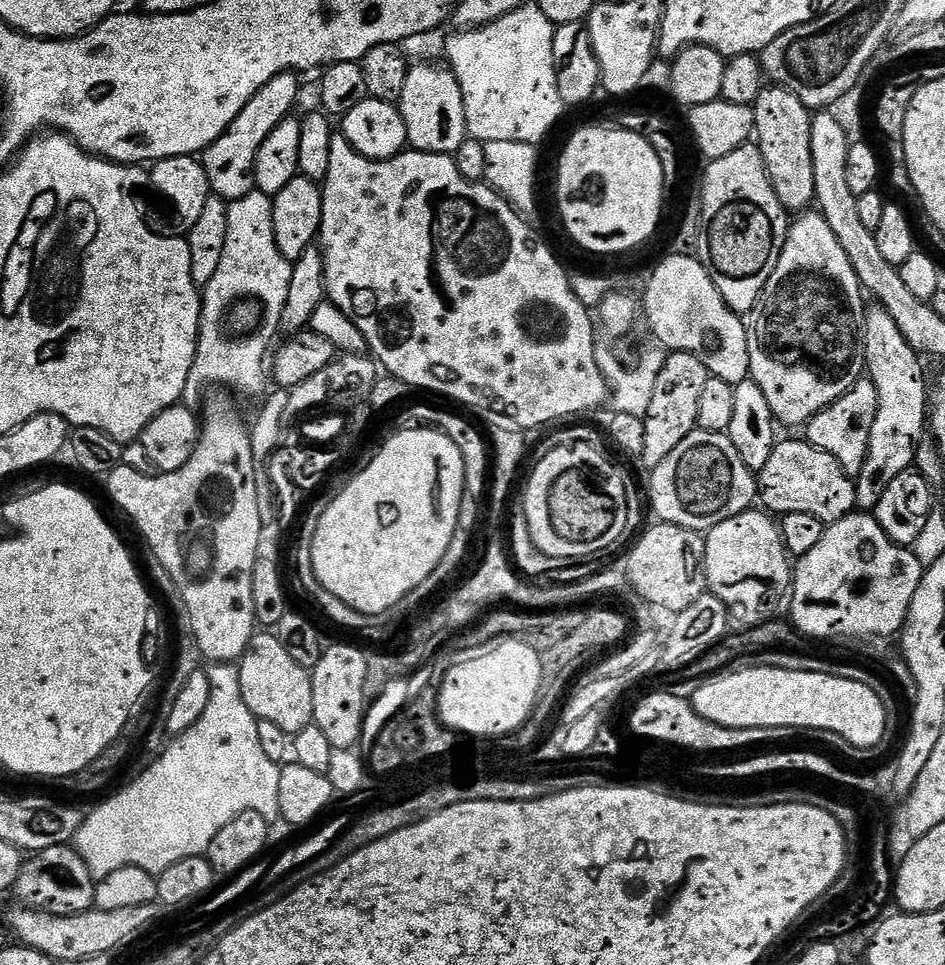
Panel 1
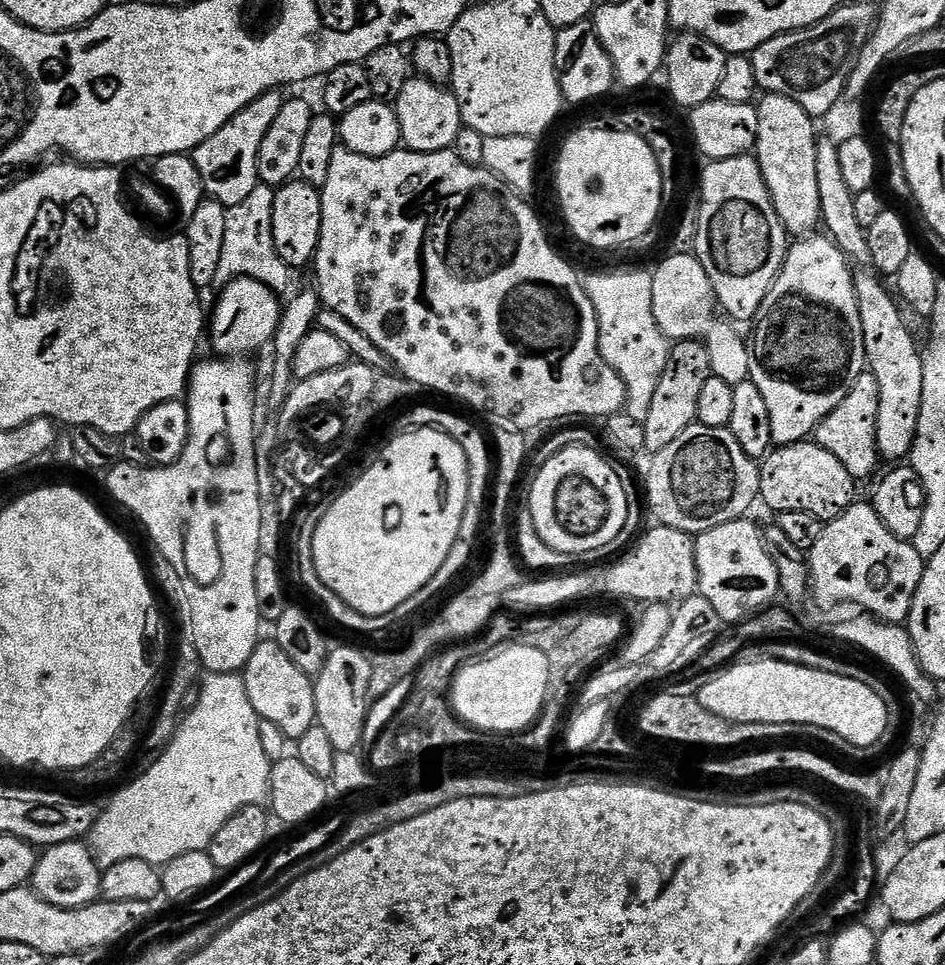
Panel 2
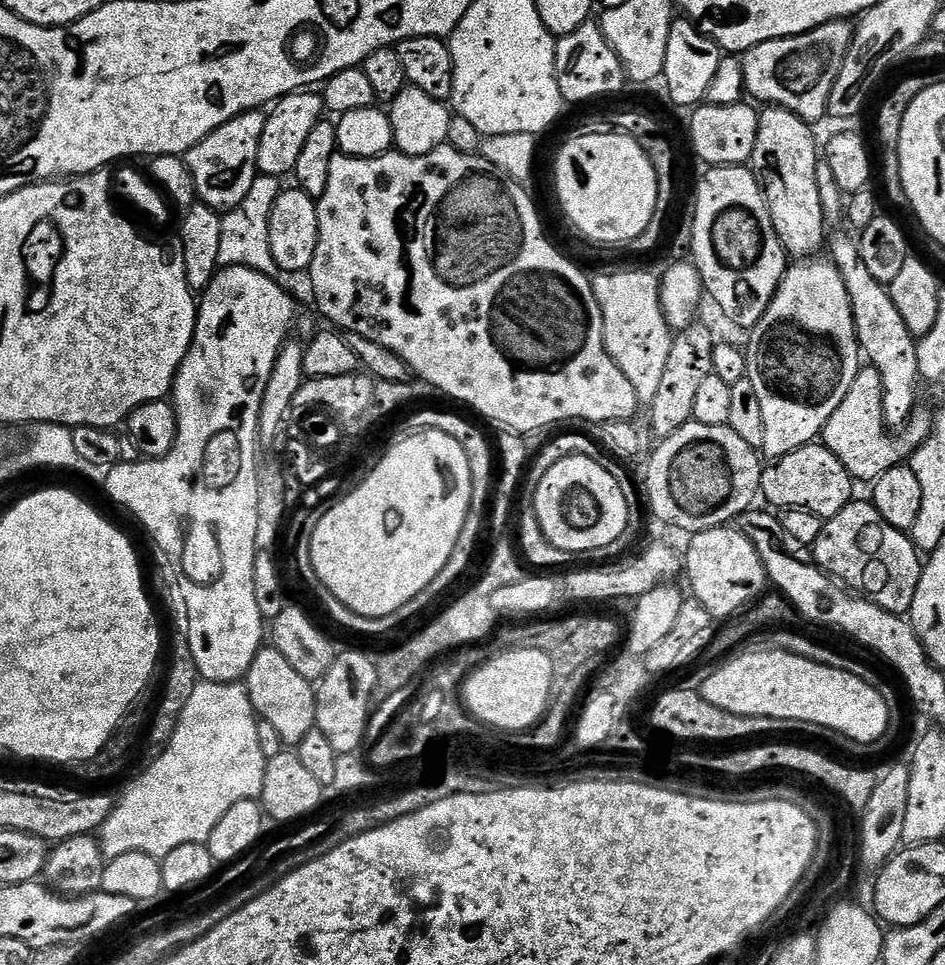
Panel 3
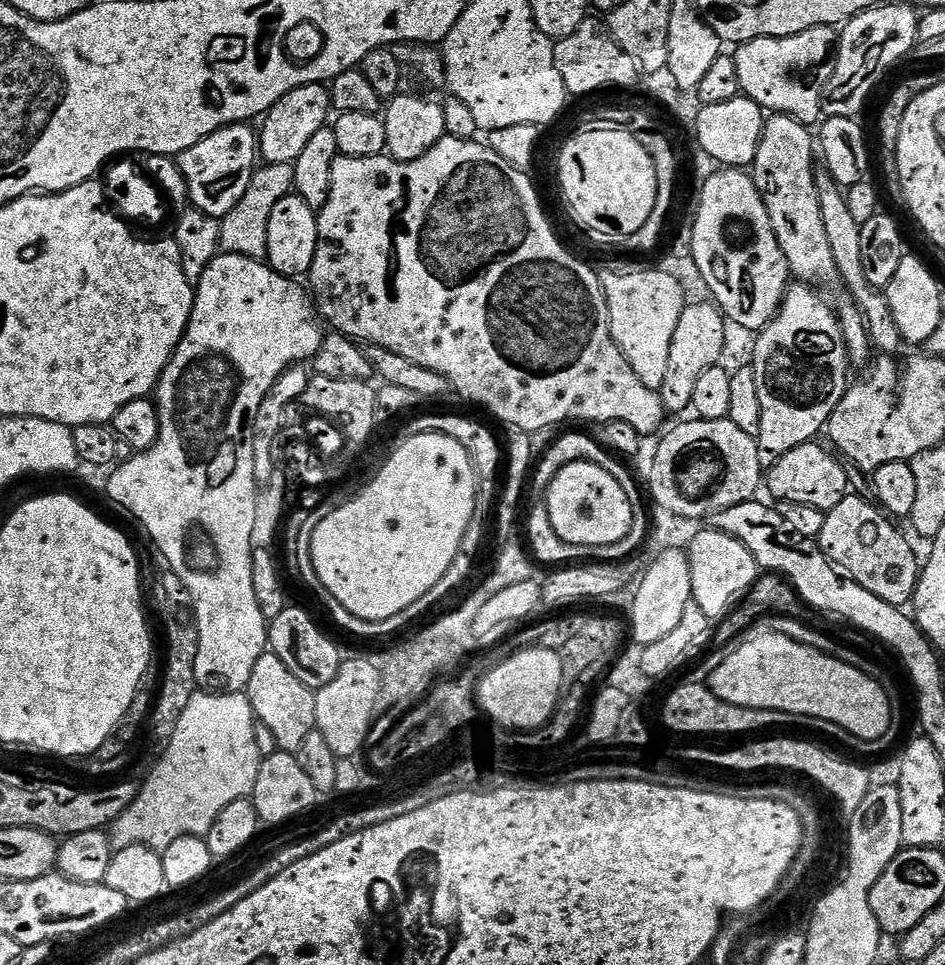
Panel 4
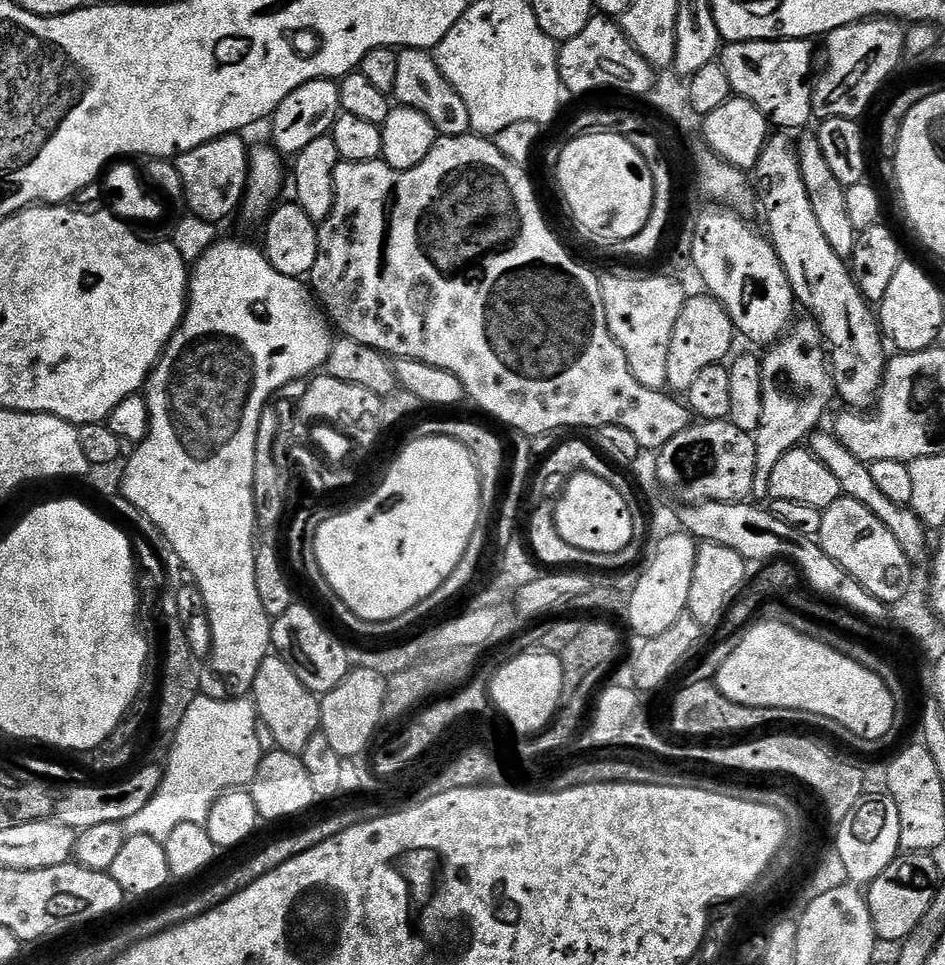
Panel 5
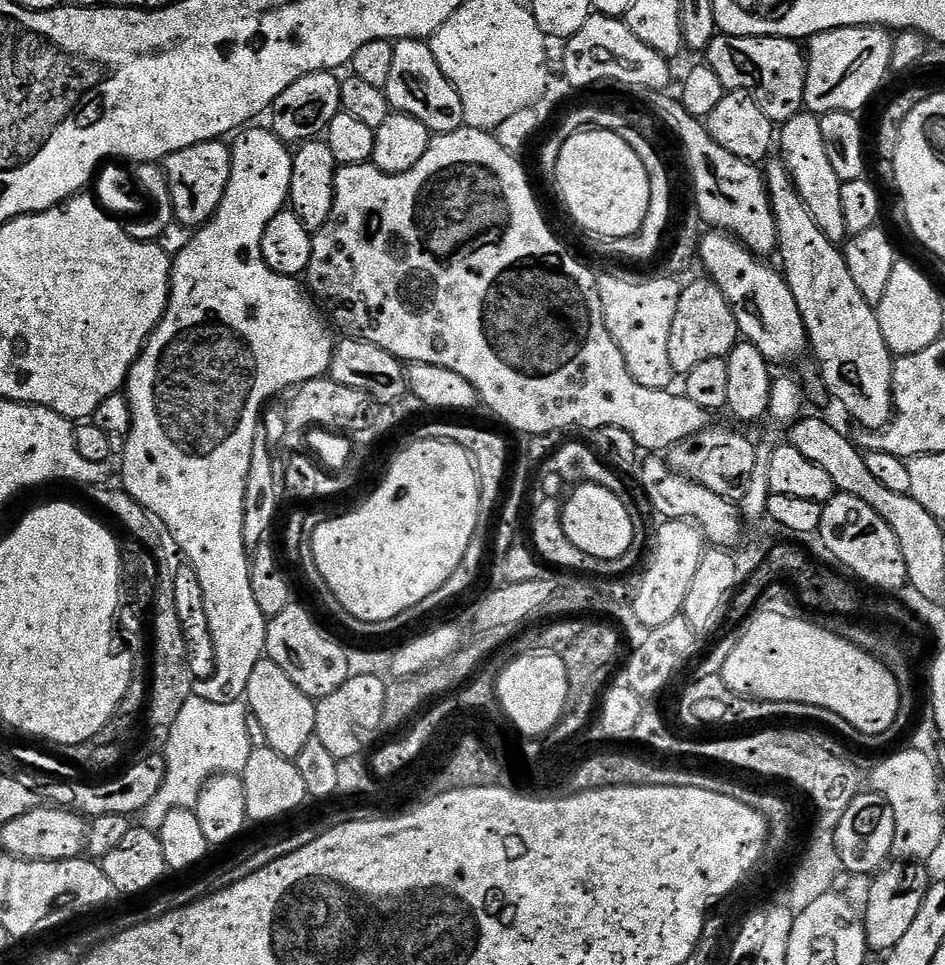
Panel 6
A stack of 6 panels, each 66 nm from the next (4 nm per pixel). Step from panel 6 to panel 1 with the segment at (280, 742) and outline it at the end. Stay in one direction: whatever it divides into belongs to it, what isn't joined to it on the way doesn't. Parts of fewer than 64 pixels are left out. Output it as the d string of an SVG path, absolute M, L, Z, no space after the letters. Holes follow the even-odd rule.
M264 630L253 636L238 664L242 698L257 720L274 722L282 730L294 734L313 723L314 694L310 691L309 669L302 667L282 646L280 637Z

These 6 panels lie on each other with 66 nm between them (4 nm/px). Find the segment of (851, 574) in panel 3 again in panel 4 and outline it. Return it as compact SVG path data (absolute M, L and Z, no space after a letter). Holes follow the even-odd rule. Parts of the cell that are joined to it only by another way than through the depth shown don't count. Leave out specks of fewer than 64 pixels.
M860 494L842 498L842 502L825 515L818 543L841 572L866 586L870 594L878 594L878 598L897 606L907 605L907 600L909 603L916 594L916 584L922 571L921 561L916 561L915 550L892 525L895 523L871 499L868 500L863 500Z

